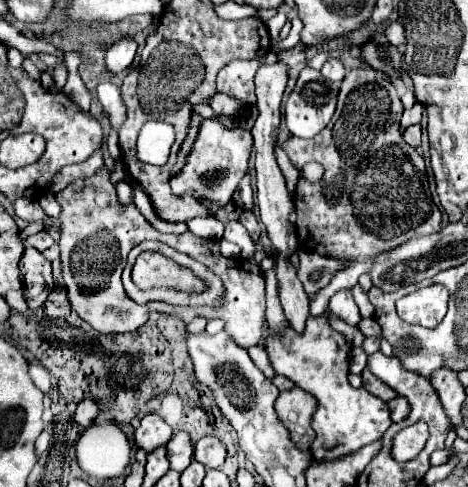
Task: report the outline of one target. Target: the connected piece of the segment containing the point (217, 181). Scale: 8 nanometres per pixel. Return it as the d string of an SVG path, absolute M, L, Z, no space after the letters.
M217 118L201 120L199 134L187 156L187 164L179 174L171 178L173 194L179 196L187 190L195 190L195 196L201 198L201 202L205 202L209 210L217 212L217 208L225 206L231 200L239 180L245 176L251 148L253 148L253 138L249 130L223 126L223 122Z

